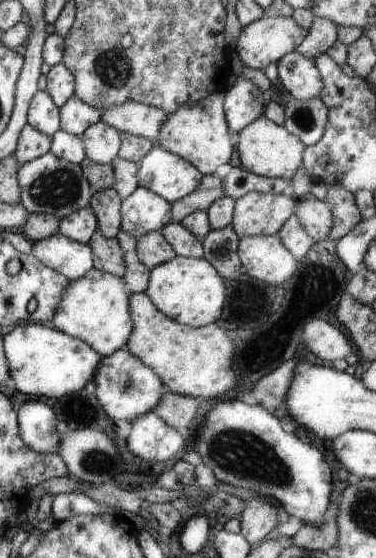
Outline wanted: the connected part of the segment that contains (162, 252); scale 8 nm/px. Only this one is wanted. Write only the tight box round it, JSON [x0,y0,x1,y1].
[136,231,177,269]

